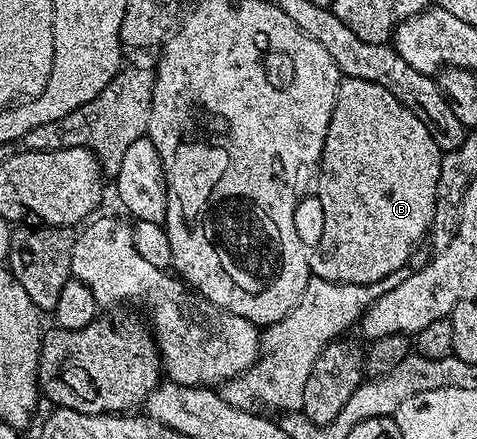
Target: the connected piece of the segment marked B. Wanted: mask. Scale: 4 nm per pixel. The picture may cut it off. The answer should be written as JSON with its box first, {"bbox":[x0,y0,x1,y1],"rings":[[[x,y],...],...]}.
{"bbox":[317,76,443,284],"rings":[[[343,76],[339,81],[333,118],[329,118],[329,134],[325,134],[323,157],[319,159],[317,170],[327,170],[327,178],[337,180],[339,186],[341,178],[345,178],[345,188],[351,188],[351,198],[355,196],[353,206],[357,210],[365,210],[367,198],[369,216],[365,216],[365,228],[361,226],[355,238],[351,238],[351,254],[341,254],[341,258],[329,260],[327,268],[317,266],[319,278],[338,284],[372,284],[397,270],[407,268],[411,251],[418,246],[419,239],[422,236],[424,239],[431,230],[442,161],[443,153],[439,151],[437,142],[433,142],[433,134],[425,130],[425,122],[421,122],[413,110],[393,98],[393,94],[389,94],[389,90],[377,82]]]}

